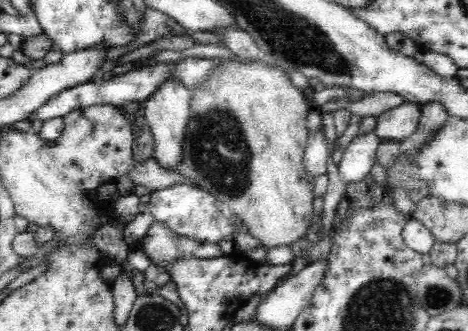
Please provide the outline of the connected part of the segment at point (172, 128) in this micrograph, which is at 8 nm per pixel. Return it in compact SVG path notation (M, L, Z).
M168 80L162 84L145 102L145 120L154 140L154 151L152 158L159 164L159 167L168 171L178 172L183 156L183 139L185 129L189 122L189 107L191 104L191 93L186 90L180 80Z

